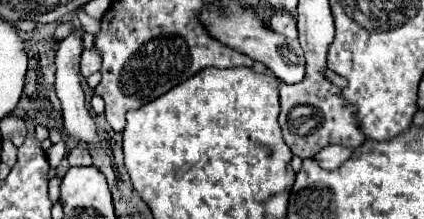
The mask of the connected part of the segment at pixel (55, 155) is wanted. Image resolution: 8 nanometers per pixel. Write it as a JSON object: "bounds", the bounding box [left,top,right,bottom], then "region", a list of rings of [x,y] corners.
{"bounds":[48,141,65,168],"region":[[[60,141],[48,149],[48,162],[51,167],[56,168],[61,163],[65,148],[65,142]]]}

